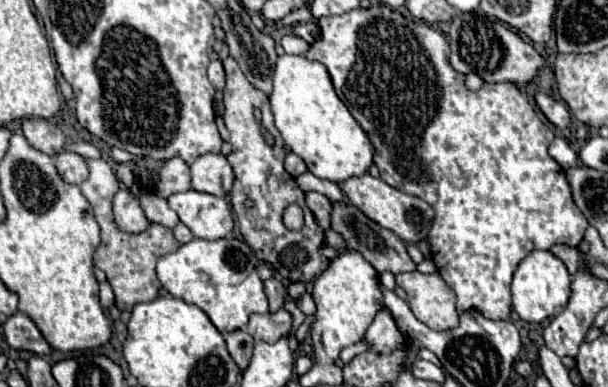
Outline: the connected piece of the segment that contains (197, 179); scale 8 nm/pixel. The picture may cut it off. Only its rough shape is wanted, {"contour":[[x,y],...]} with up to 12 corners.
{"contour":[[204,154],[192,166],[192,188],[226,196],[234,182],[224,154]]}

